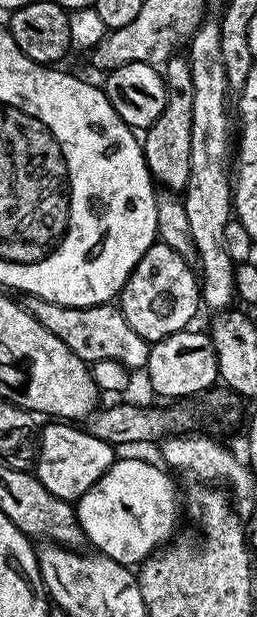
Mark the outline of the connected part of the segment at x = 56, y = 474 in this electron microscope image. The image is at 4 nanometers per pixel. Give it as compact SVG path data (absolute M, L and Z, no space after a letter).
M53 420L48 424L50 426L45 426L42 430L40 427L39 430L41 455L38 456L35 467L37 479L43 488L47 488L47 492L51 492L51 496L59 496L59 500L76 504L113 467L115 446L61 420Z

